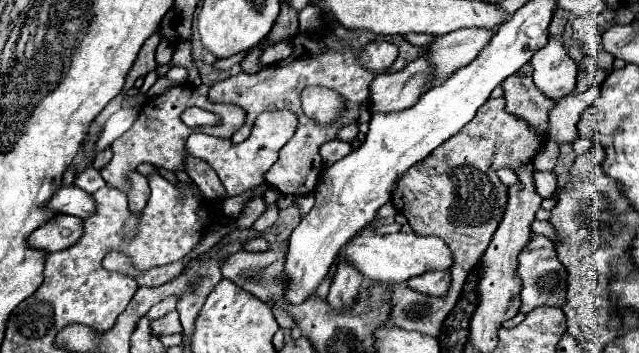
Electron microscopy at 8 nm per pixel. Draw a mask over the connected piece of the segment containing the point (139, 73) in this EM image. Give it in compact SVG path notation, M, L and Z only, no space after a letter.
M152 35L152 37L144 43L138 59L134 61L134 65L132 65L132 69L130 69L128 77L126 77L126 89L130 89L138 77L146 77L150 71L154 71L154 69L158 67L156 61L154 61L154 51L156 51L158 43L160 43L160 37L158 37L158 35Z

